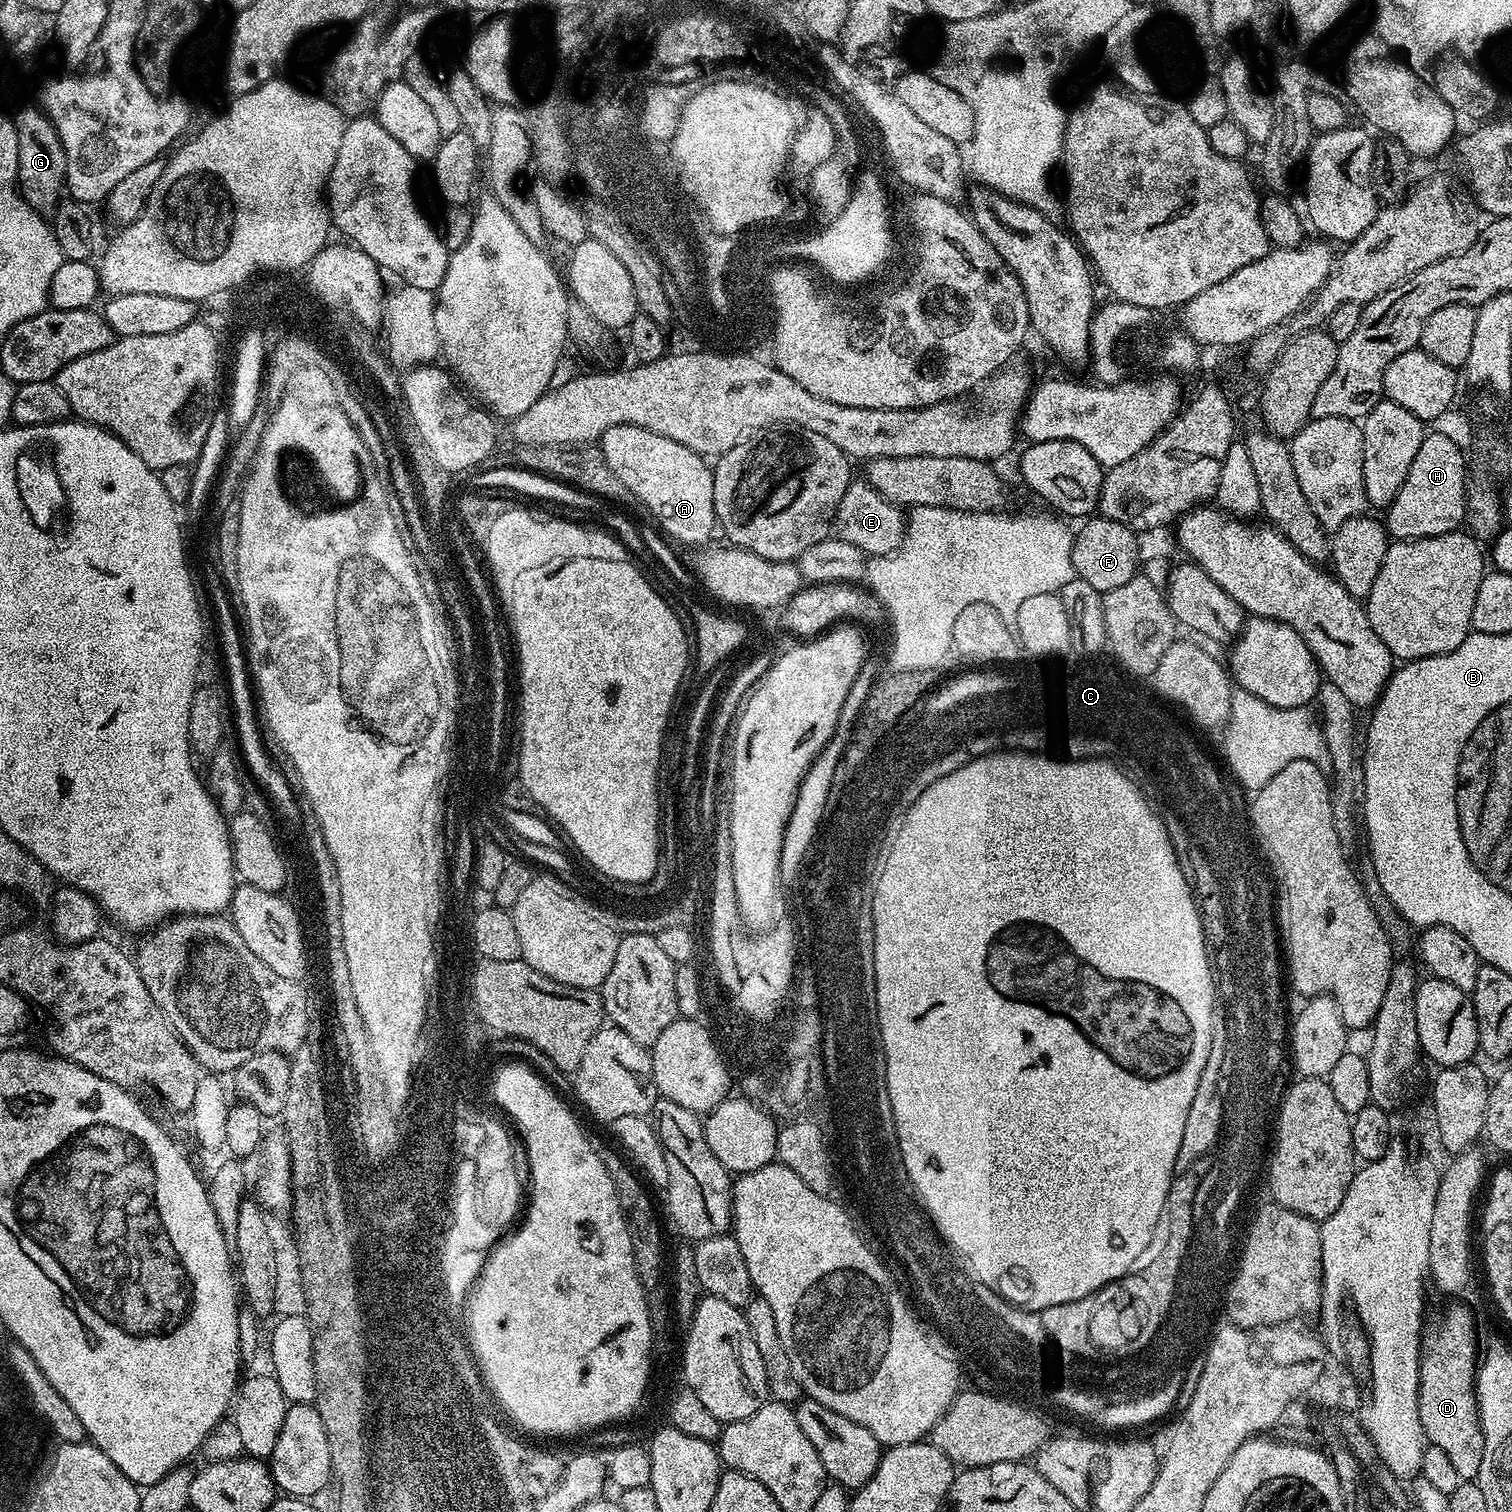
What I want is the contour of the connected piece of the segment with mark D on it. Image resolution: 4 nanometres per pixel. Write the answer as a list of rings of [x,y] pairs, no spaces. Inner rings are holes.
[[[1456,1304],[1432,1329],[1426,1332],[1426,1354],[1420,1358],[1420,1417],[1422,1430],[1428,1444],[1437,1444],[1446,1450],[1454,1470],[1458,1470],[1461,1481],[1475,1481],[1482,1466],[1484,1453],[1484,1431],[1480,1425],[1480,1407],[1476,1401],[1476,1369],[1478,1367],[1478,1344],[1476,1348],[1476,1320],[1472,1312]]]

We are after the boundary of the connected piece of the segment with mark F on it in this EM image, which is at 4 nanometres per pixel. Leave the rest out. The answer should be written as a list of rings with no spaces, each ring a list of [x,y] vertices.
[[[1099,514],[1085,519],[1081,524],[1084,525],[1075,529],[1072,538],[1072,561],[1077,577],[1082,582],[1090,582],[1094,590],[1103,594],[1123,586],[1124,583],[1130,582],[1130,578],[1137,576],[1141,540],[1137,533],[1122,526],[1122,522],[1114,522]]]

